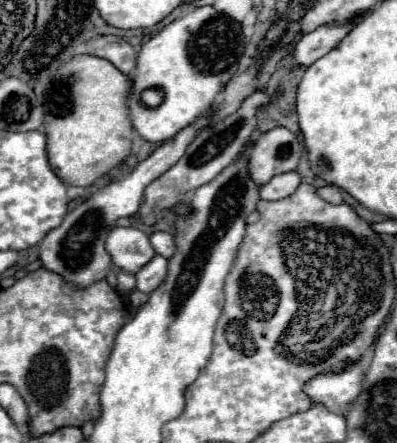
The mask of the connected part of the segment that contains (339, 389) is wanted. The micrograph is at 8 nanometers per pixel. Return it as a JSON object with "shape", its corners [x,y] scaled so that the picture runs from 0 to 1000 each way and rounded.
{"shape":[[[877,824],[856,842],[821,842],[781,856],[766,878],[786,896],[786,905],[821,914],[836,932],[872,937],[882,905],[912,887],[912,851],[917,837],[912,828]]]}

